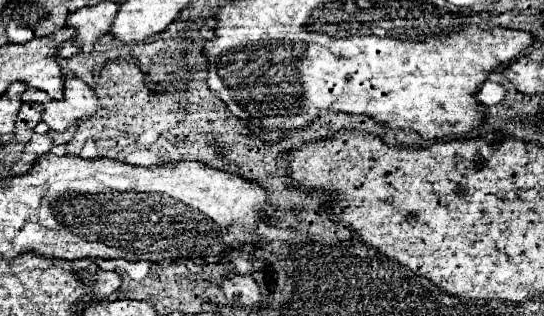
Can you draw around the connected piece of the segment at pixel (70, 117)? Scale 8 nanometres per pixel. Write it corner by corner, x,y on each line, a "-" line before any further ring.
64,72
64,98
54,100
40,90
24,90
20,100
34,100
44,104
42,120
50,130
64,132
70,124
86,120
92,112
98,110
98,98
94,90
84,84
72,72

